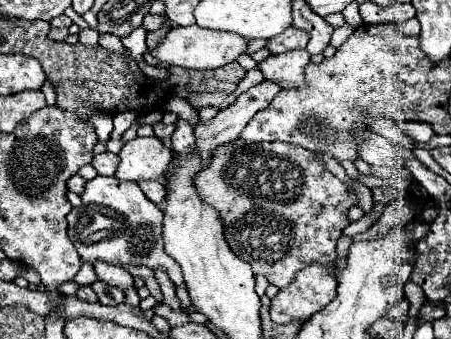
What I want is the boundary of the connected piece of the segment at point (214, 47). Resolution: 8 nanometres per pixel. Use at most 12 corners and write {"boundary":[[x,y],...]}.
{"boundary":[[173,27],[151,51],[165,67],[217,69],[245,53],[227,31]]}

